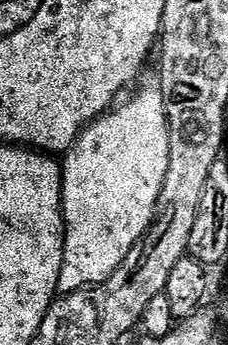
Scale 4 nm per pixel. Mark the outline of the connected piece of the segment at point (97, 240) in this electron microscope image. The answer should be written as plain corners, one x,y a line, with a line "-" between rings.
157,86
146,87
135,99
121,103
85,128
61,160
64,242
58,290
62,295
85,291
112,277
124,257
146,234
160,207
170,152
170,126
161,90

